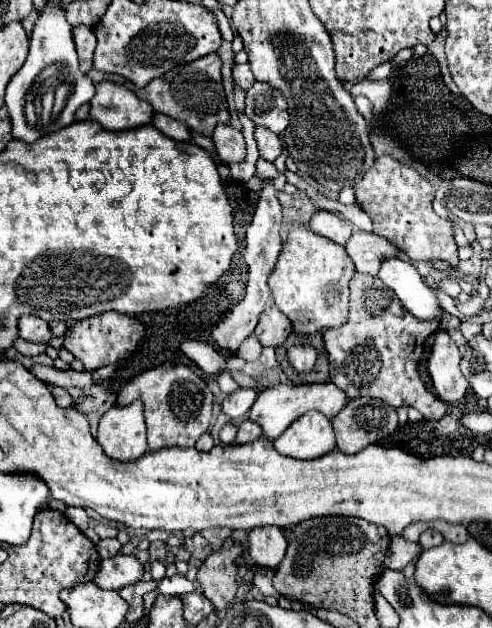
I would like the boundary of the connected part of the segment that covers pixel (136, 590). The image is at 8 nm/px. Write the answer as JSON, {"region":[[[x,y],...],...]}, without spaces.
{"region":[[[140,581],[140,583],[134,583],[134,585],[128,585],[128,587],[124,587],[124,589],[120,591],[120,595],[126,595],[126,597],[128,597],[128,603],[130,603],[130,607],[140,611],[140,607],[138,607],[138,603],[140,603],[140,597],[142,597],[144,593],[152,591],[152,589],[156,589],[156,581],[148,581],[148,583]]]}

